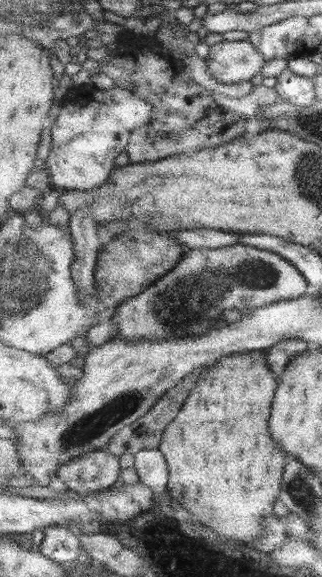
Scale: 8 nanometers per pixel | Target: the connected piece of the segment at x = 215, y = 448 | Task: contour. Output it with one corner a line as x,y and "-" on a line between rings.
268,348
264,350
242,351
241,353
234,353
228,357
223,357
220,361
210,366
199,379
200,383
197,381
197,387
194,388
194,391
191,391
188,401
184,404
184,408
182,408
178,417
165,429
159,447
166,456
169,465
169,484
167,485
167,491
171,497
176,499
184,509
200,517
199,521
204,523
206,527
210,527
216,533
226,535
226,537
230,537
234,541
241,541
246,545
252,543
252,541
261,539
262,533
264,533
264,523
262,521
264,521
269,513
275,511
275,501
281,495
285,465
288,458
287,452
281,448
281,445
277,441
274,441
273,435
268,429
270,411
273,409
274,397
279,386
278,375
270,369
269,359
267,358
268,354

